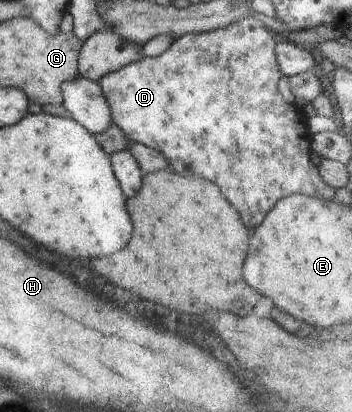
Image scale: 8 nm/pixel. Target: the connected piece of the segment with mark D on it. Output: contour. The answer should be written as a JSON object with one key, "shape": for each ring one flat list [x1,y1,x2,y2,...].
{"shape":[[254,17,240,18,238,22,230,24,228,27,220,28,214,31,206,33,187,33,179,38,176,38,171,46,167,48,161,55,155,57,141,57,135,62,131,62,127,66,120,68,119,70,107,73,104,77,98,80,101,85,104,97,110,108,110,115,112,116,112,122,115,123,125,134,131,143,141,143,145,146,149,146,157,152,161,152,166,158,171,170,177,172,177,174,187,174,187,172,193,172,197,176,203,176,211,182,215,182,223,196,235,206,235,210,241,214,241,220,243,224,253,230,257,228,263,218,267,216,267,212,277,204,277,200,281,198,287,198,291,194,309,194,309,196,315,198,325,198,325,200,332,201,334,197,335,189,331,188,321,178,318,167,311,162,311,139,312,134,309,132,307,126,307,117,302,110,298,108,296,104,289,104,285,102,285,98,279,94,277,90,277,80,282,77,281,69,276,61,276,43,273,36,269,33,269,30,264,26,259,19]]}

